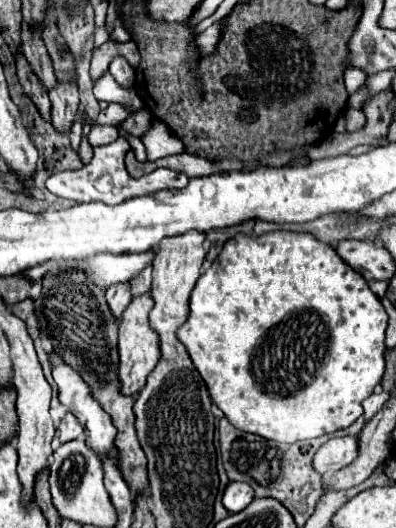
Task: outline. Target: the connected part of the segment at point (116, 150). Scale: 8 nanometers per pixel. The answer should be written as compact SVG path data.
M118 138L116 142L112 142L108 146L96 146L90 164L86 164L80 170L64 170L64 172L52 174L46 180L46 188L56 196L70 198L74 202L100 202L102 200L102 202L110 202L110 204L120 204L124 200L130 200L136 196L146 196L156 190L184 188L188 184L186 174L176 174L172 170L154 170L142 178L132 178L124 166L124 156L128 150L130 150L130 146L124 138Z

